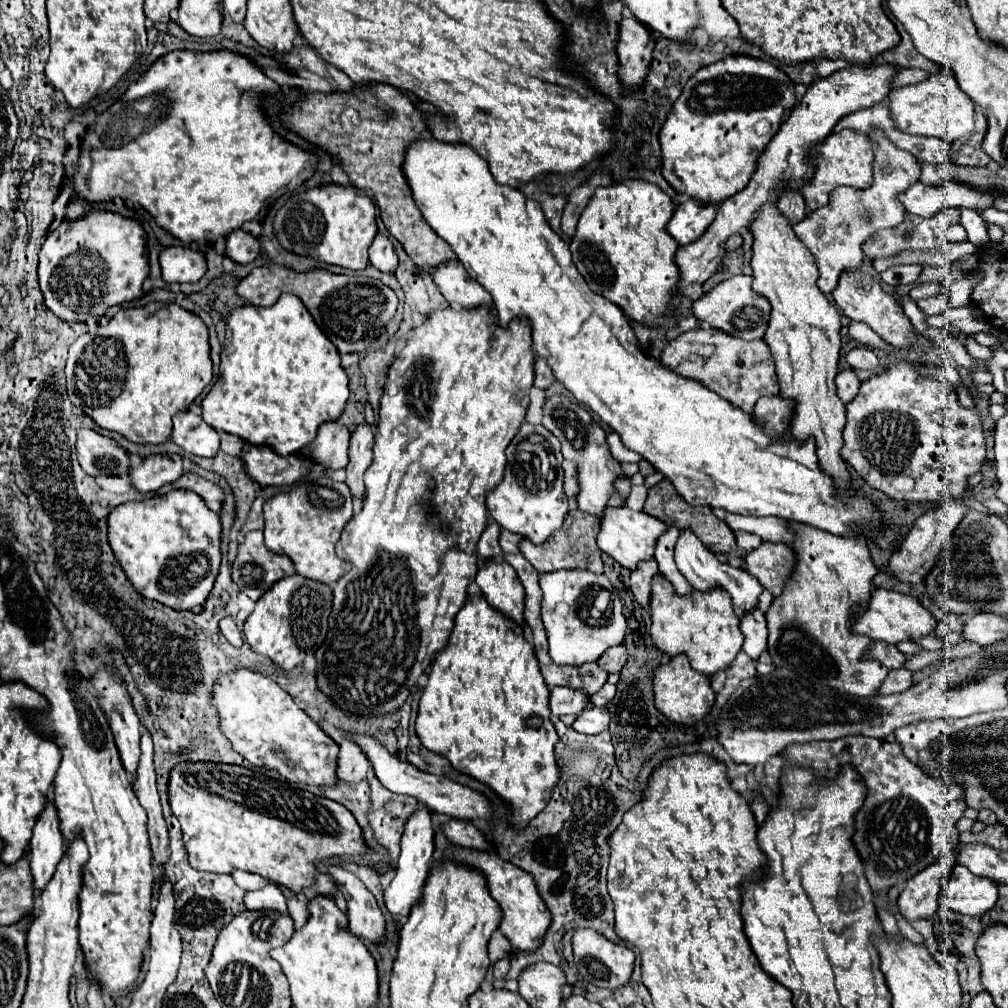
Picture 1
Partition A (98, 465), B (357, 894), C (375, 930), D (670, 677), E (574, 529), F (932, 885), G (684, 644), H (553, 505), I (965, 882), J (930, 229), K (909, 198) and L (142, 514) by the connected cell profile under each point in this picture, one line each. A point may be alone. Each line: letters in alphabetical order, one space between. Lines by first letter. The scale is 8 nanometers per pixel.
A
B C
D
E
F
G
H
I
J
K
L

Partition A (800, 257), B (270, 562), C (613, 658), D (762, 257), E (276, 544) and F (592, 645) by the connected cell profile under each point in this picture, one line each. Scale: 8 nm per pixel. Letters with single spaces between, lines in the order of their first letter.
A D
B
C
E
F

